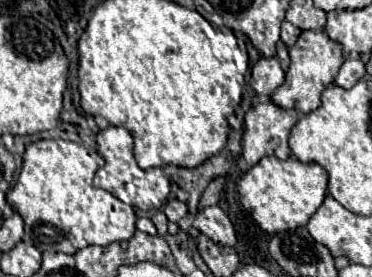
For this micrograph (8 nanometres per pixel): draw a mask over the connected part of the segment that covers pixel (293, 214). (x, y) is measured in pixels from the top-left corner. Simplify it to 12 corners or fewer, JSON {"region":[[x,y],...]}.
{"region":[[262,158],[236,184],[268,234],[306,226],[328,172]]}

